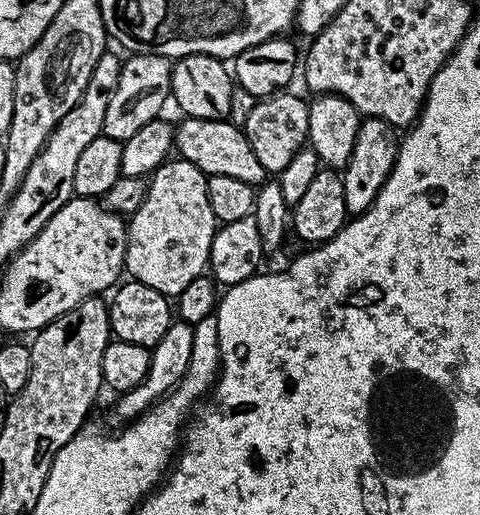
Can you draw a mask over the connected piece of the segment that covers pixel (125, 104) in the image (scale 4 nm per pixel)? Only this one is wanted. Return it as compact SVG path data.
M138 52L129 55L122 66L122 78L118 78L118 90L114 90L114 98L110 98L110 106L106 106L106 122L103 135L121 142L134 138L146 122L157 119L164 108L164 103L169 103L172 91L172 66L173 61L167 56L159 56L153 52Z

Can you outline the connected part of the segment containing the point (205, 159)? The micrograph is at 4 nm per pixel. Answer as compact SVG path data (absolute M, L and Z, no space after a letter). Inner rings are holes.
M193 116L181 119L181 124L178 123L174 128L174 148L178 153L179 159L189 160L194 166L198 166L198 170L202 170L204 175L207 177L210 176L225 176L226 178L239 178L242 182L246 182L247 184L251 184L253 186L259 186L263 184L266 180L266 173L264 168L260 162L258 162L258 157L254 154L254 150L251 149L250 142L247 141L247 136L244 133L243 127L236 127L231 124L229 119L226 120L203 120L202 118L194 118Z

